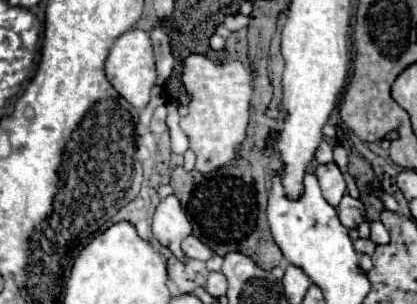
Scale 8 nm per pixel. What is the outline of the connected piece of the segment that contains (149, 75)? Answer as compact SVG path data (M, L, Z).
M129 30L121 38L115 40L113 48L109 50L109 56L105 60L105 76L111 82L111 86L135 108L145 108L149 102L149 92L155 84L155 58L149 34L143 30Z

